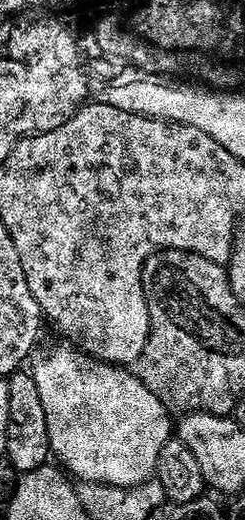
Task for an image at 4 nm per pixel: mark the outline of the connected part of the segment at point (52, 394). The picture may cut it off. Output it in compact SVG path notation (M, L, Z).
M68 350L55 352L31 371L35 385L39 385L39 397L43 397L53 455L61 458L60 466L70 476L78 475L85 479L81 481L86 484L137 487L140 483L150 482L156 476L163 447L175 431L175 423L169 420L170 408L164 407L159 397L143 386L136 374L108 363L99 363L80 350Z

